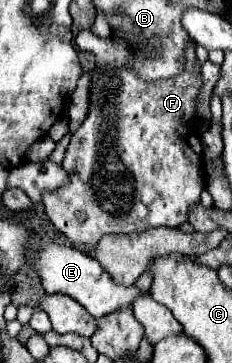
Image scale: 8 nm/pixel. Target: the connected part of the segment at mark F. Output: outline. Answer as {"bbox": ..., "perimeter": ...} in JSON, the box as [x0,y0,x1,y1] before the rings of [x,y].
{"bbox":[43,30,205,246],"perimeter":[[[81,30],[75,42],[79,50],[95,54],[97,64],[91,76],[89,114],[79,130],[71,134],[71,142],[61,162],[69,180],[53,192],[43,192],[43,206],[49,220],[75,246],[95,244],[103,234],[129,234],[155,226],[181,226],[187,222],[189,206],[199,202],[199,194],[205,186],[201,122],[195,122],[199,118],[197,96],[203,88],[201,72],[195,72],[195,42],[189,40],[185,46],[185,68],[177,76],[157,82],[141,80],[135,74],[135,68],[131,66],[133,50],[115,36],[99,38],[91,30]]]}

